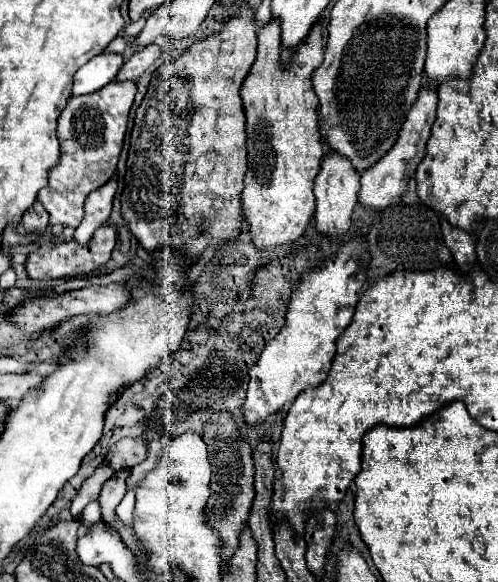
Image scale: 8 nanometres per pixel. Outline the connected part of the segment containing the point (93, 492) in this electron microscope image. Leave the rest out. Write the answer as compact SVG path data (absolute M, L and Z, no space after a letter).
M103 460L103 462L99 464L99 468L83 482L81 490L77 492L77 496L75 496L73 504L71 504L71 514L77 516L79 512L83 512L83 508L85 508L91 500L97 500L103 484L105 484L111 476L113 476L113 468L109 466L107 460Z

